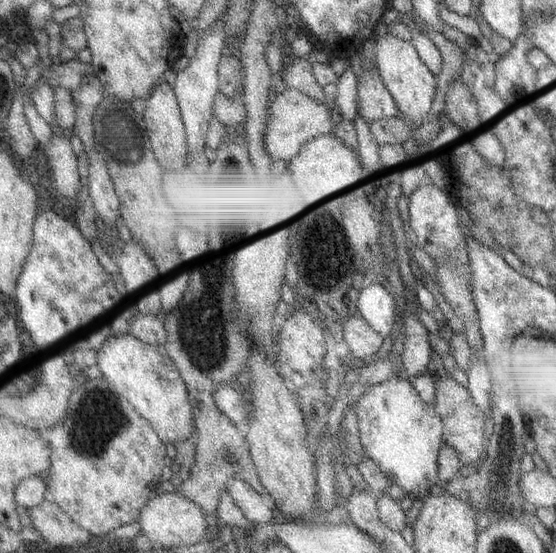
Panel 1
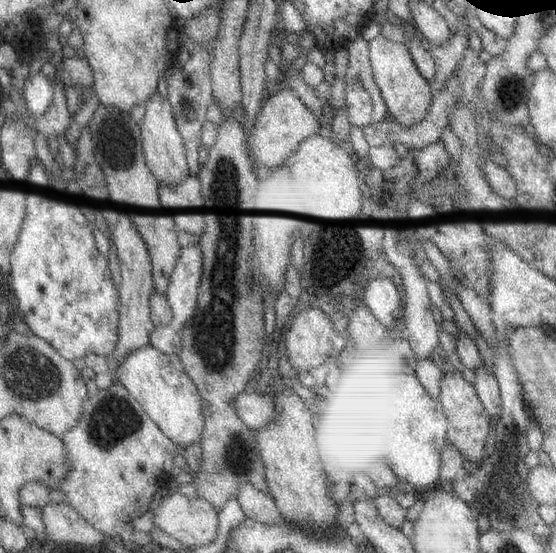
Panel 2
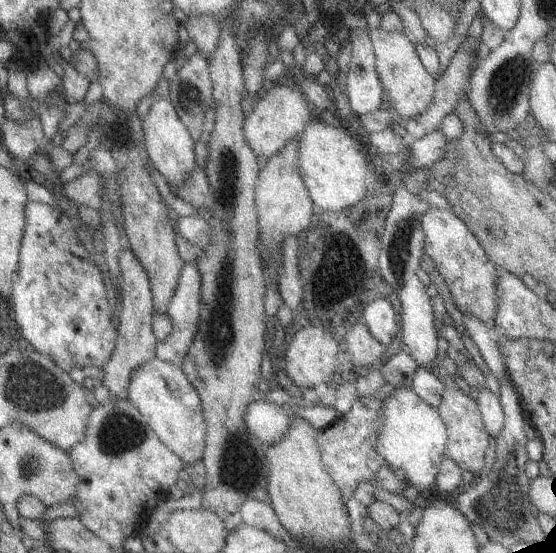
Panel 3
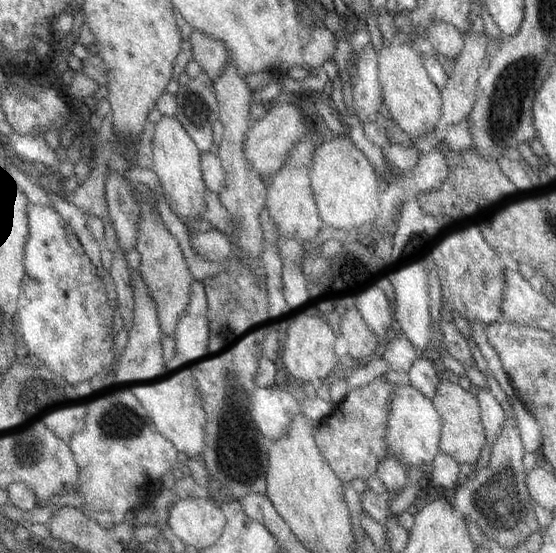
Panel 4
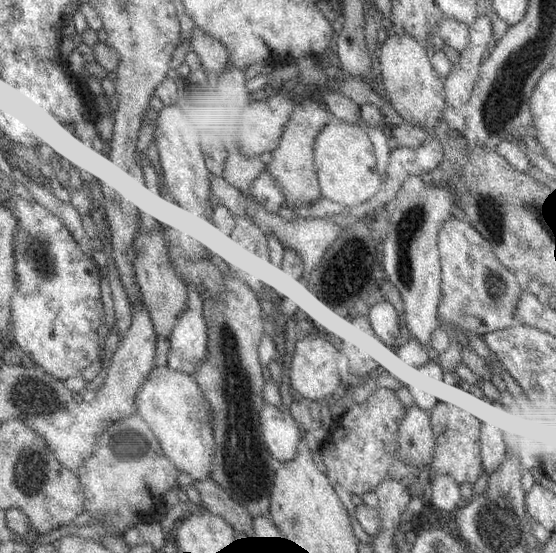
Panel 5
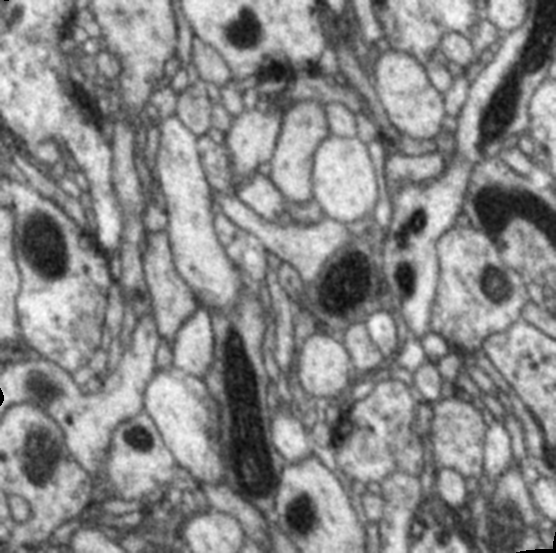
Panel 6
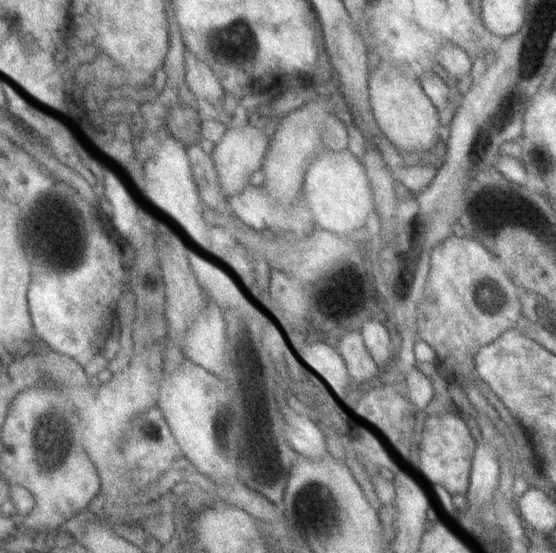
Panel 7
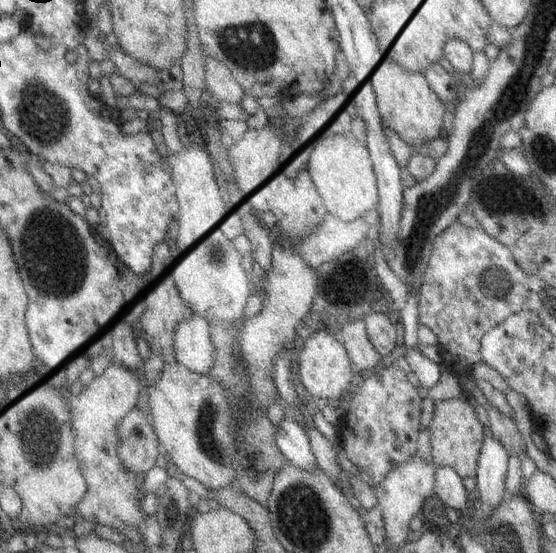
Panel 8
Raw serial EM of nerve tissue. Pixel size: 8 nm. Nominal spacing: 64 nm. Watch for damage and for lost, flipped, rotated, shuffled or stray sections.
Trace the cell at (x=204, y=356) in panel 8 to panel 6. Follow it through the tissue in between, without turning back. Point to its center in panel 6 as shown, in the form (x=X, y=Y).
(x=196, y=349)

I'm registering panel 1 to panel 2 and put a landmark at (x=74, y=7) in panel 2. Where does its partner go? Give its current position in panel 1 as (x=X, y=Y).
(x=78, y=9)

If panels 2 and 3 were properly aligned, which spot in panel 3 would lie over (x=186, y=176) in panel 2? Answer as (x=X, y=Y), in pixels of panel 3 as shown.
(x=187, y=162)

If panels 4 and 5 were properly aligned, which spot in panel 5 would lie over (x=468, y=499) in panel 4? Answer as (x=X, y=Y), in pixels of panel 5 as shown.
(x=467, y=517)

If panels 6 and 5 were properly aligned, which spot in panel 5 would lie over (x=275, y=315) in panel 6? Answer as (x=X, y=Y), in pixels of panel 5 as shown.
(x=272, y=320)

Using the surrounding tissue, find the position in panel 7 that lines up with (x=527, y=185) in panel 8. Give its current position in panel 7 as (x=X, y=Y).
(x=525, y=195)

